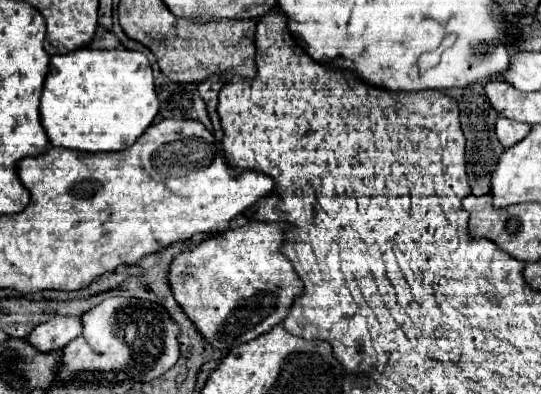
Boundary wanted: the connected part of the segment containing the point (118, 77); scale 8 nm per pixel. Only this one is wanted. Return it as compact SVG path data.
M78 48L74 52L52 56L40 96L40 120L52 146L82 150L82 152L116 152L132 146L138 136L152 124L158 114L158 96L148 58L142 52L116 48L94 50Z

